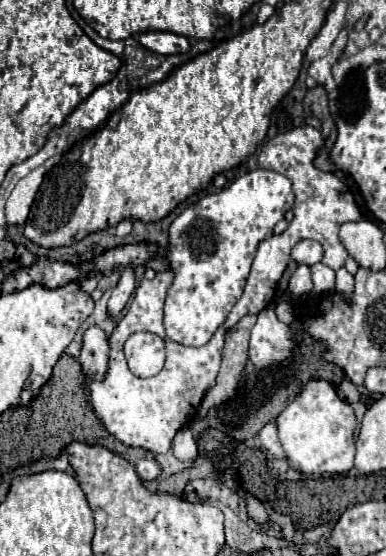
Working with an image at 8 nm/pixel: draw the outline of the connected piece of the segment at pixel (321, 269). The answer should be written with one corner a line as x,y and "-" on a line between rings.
315,263
311,267
313,285
319,293
333,293
335,291
335,271
323,263

